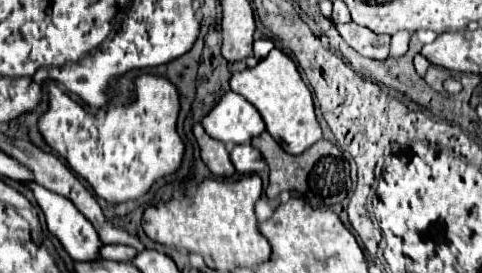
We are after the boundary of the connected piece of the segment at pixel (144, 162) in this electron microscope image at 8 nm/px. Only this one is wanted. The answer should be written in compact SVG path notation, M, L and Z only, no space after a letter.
M140 75L136 79L136 101L132 105L128 107L112 105L98 115L88 113L82 105L72 101L56 83L48 83L46 91L48 91L50 107L38 119L40 133L44 135L46 143L68 161L72 171L90 183L90 187L98 197L110 203L138 199L150 189L150 185L158 177L170 175L180 167L182 153L184 153L184 143L176 133L176 117L180 111L180 103L178 103L178 91L168 79L154 77L154 75Z

